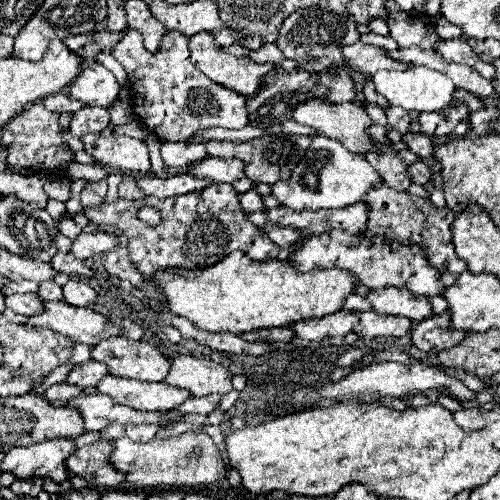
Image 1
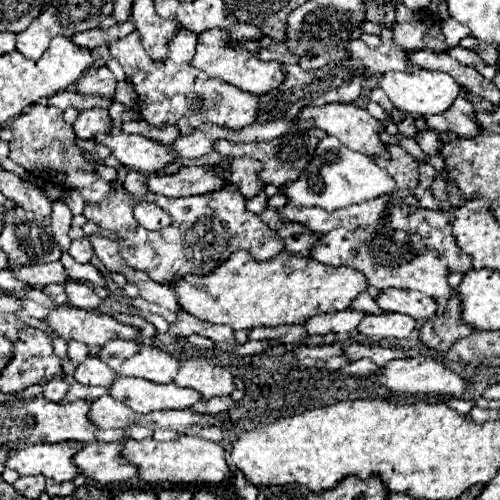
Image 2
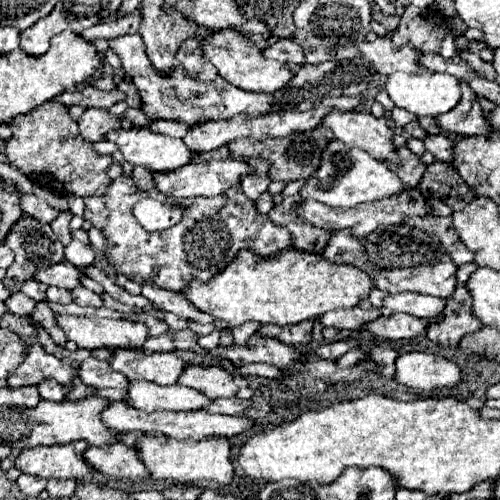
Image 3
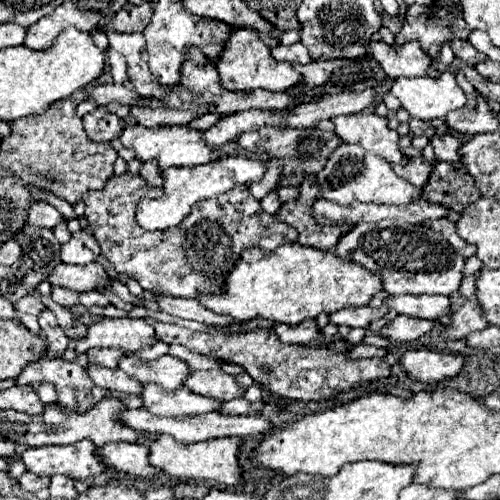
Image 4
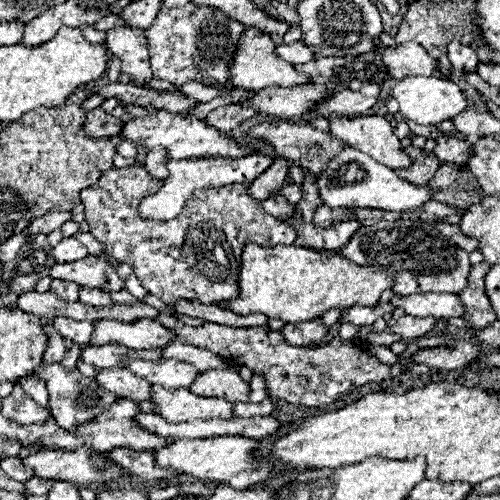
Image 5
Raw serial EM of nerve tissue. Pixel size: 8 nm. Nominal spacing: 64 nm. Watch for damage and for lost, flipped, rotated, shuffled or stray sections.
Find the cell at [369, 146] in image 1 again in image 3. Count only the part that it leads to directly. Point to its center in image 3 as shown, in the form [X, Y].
[363, 130]

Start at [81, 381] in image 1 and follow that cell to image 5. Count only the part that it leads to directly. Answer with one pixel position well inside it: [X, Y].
[123, 383]

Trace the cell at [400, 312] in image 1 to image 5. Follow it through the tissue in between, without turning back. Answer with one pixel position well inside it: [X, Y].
[437, 304]

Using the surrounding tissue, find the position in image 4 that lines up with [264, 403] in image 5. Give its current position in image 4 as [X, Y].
[264, 402]

